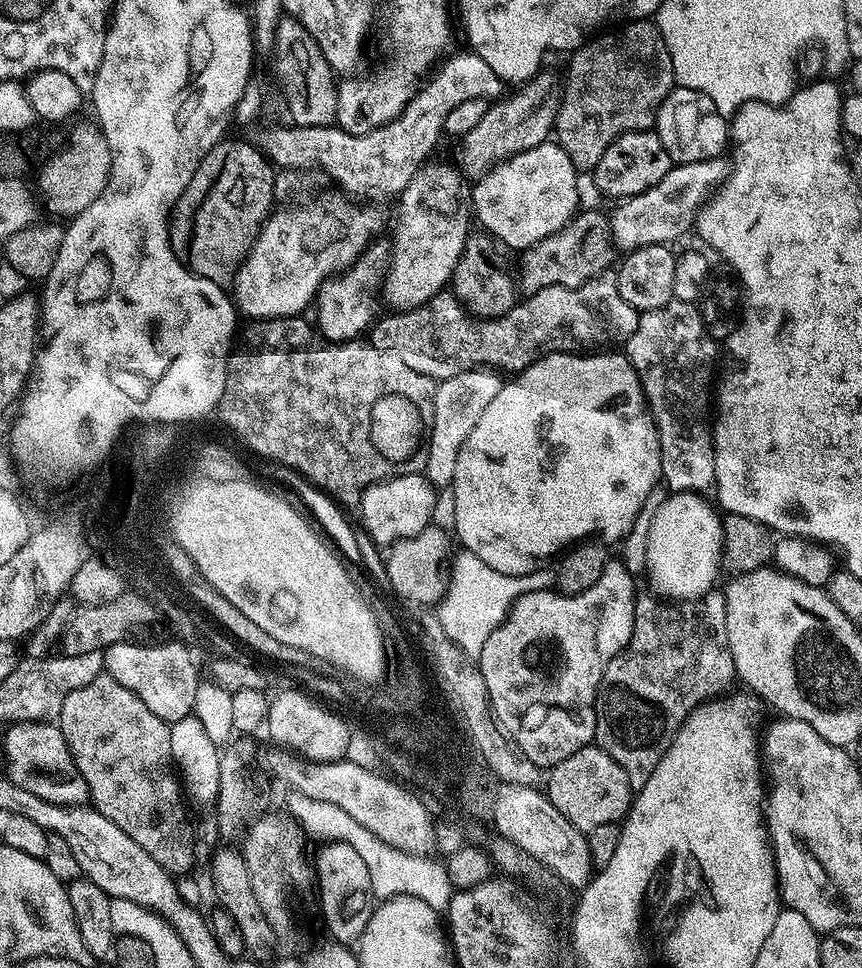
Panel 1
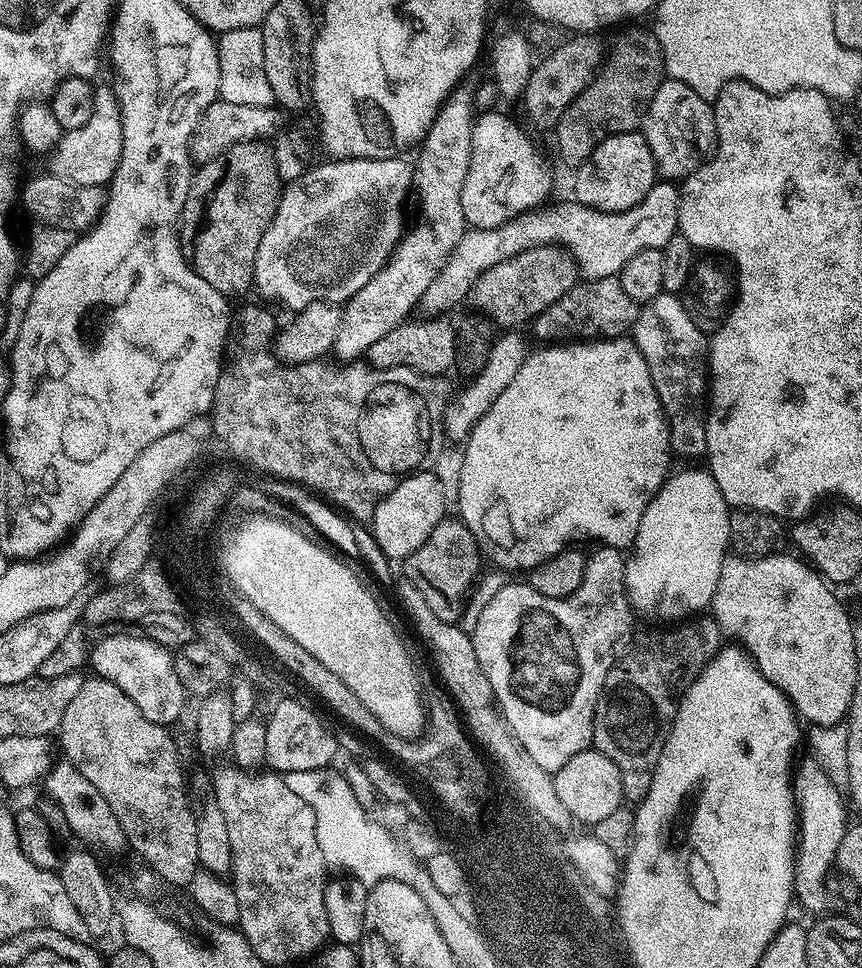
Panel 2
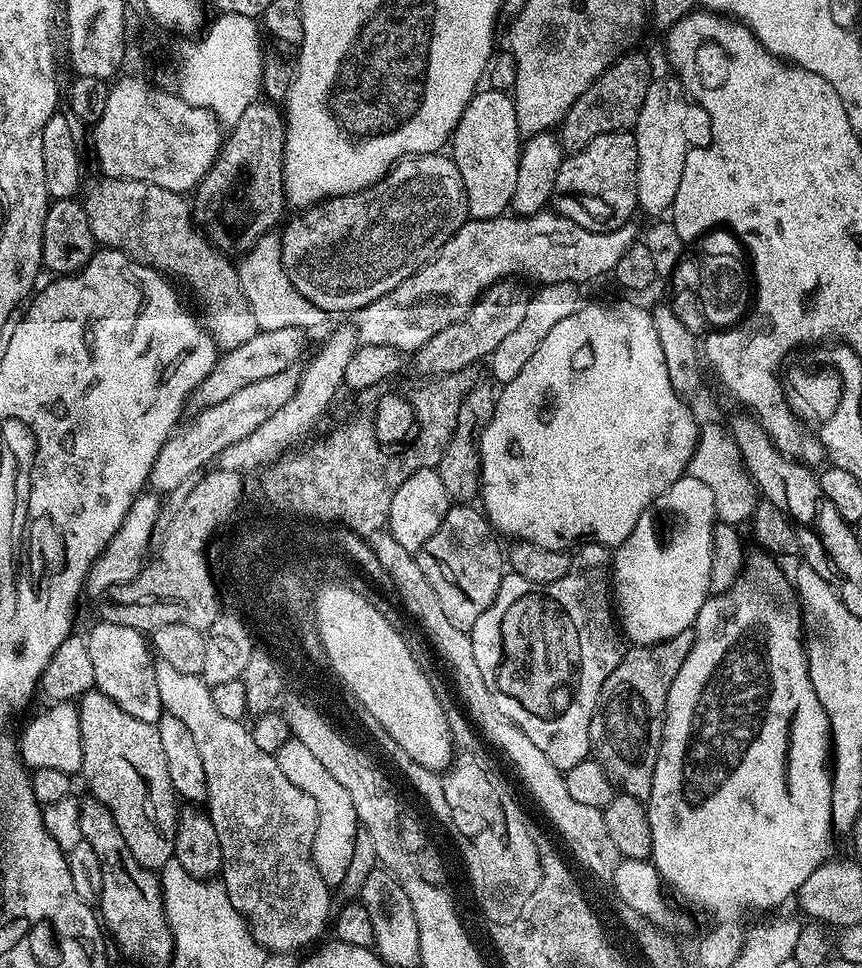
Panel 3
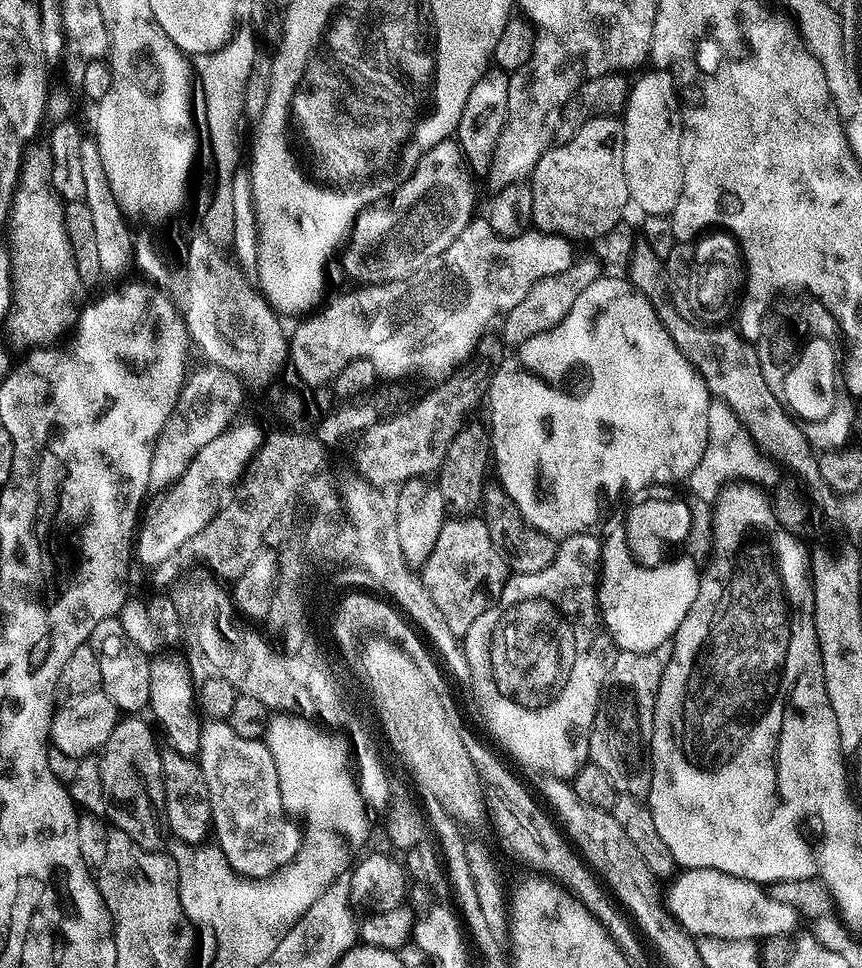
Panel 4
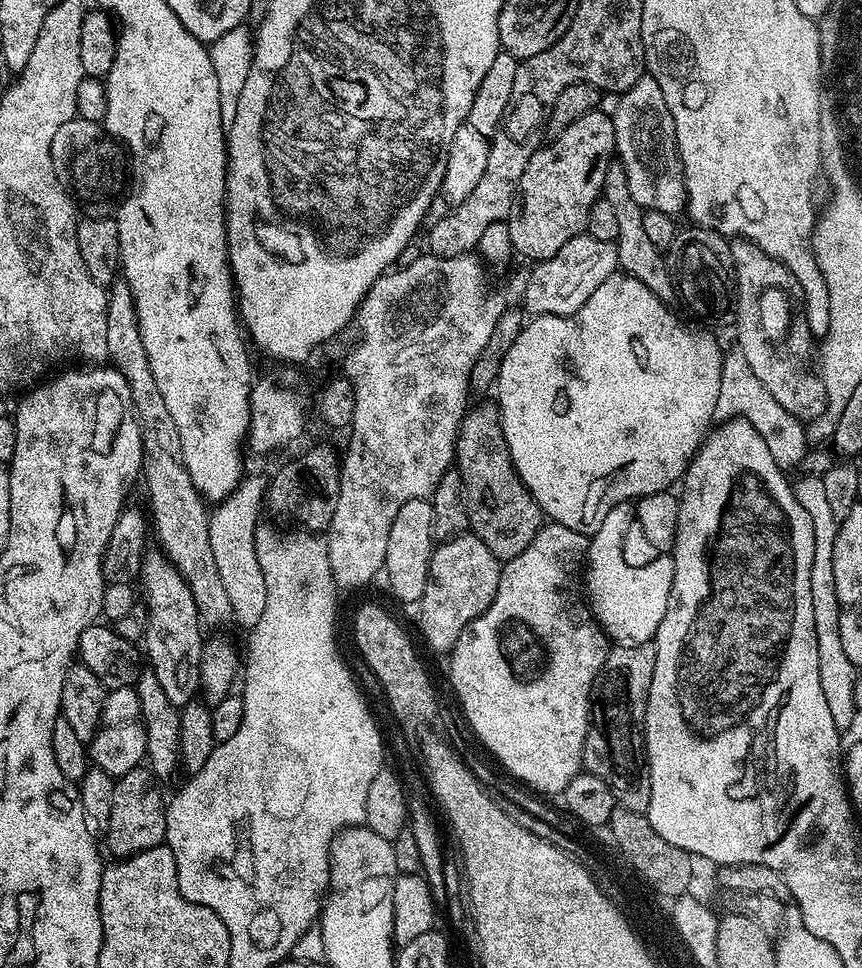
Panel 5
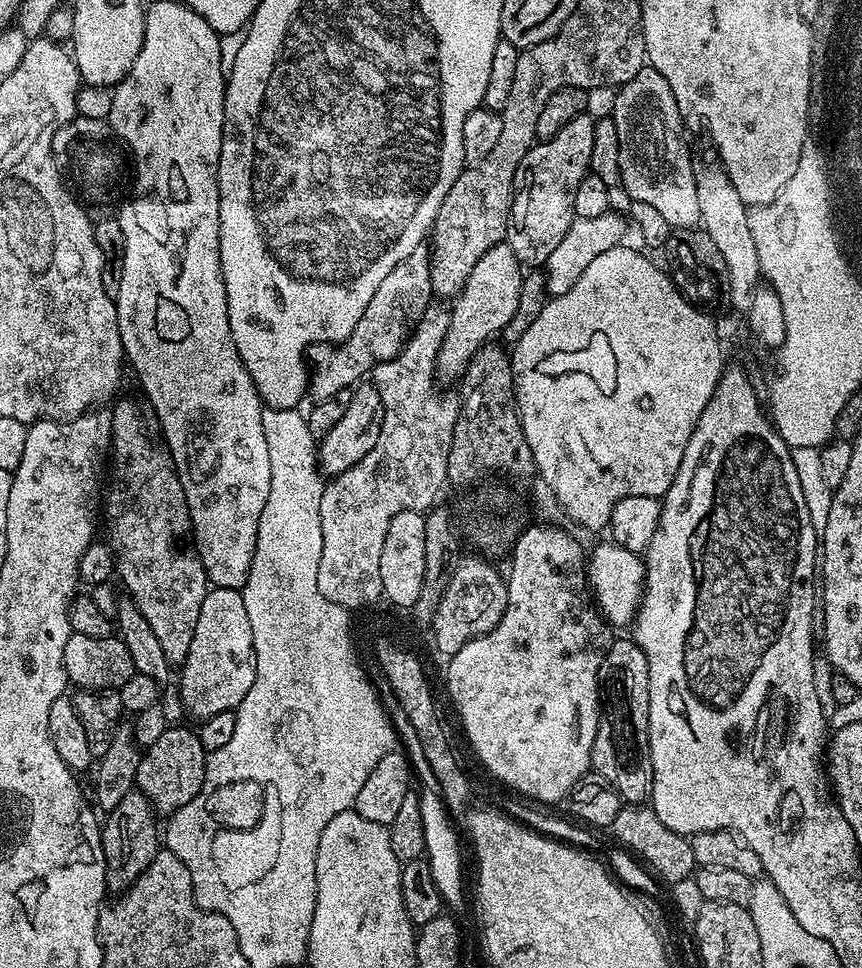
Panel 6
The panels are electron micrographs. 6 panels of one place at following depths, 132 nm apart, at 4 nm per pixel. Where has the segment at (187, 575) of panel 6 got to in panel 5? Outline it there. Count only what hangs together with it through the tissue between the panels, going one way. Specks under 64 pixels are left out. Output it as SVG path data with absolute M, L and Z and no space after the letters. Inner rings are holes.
M159 550L145 551L138 584L142 589L142 604L145 604L143 607L148 617L142 641L147 663L148 660L152 663L149 664L150 670L157 675L166 698L170 698L176 708L185 708L191 700L197 699L201 691L200 663L203 660L206 636L200 633L200 611L182 574L178 574L175 566Z

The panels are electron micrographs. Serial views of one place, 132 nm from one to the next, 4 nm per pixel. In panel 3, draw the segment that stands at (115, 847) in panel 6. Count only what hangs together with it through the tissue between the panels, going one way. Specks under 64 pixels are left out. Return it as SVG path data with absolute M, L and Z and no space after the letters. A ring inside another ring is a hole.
M93 690L81 696L78 701L78 707L80 711L80 736L81 744L84 747L84 761L81 764L82 778L88 783L88 788L93 799L102 802L102 806L106 806L106 810L110 810L110 814L114 814L114 822L118 822L118 830L122 834L122 838L126 838L126 846L130 846L130 854L134 854L134 858L144 868L151 868L153 870L159 870L166 866L168 860L173 859L174 856L174 836L170 831L170 820L164 816L159 816L156 813L156 804L152 801L152 788L148 785L148 780L144 777L144 772L140 768L157 768L157 770L163 770L166 766L166 753L162 750L162 738L158 738L158 730L156 725L150 722L142 722L139 718L133 718L132 715L126 714L126 710L122 710L122 706L118 702L114 702L106 694L102 694L98 690Z

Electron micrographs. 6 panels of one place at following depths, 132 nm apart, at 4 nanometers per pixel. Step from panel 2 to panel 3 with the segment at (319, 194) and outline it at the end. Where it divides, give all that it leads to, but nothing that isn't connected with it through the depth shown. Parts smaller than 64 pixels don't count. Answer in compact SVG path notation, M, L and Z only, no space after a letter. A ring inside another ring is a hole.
M427 152L421 156L405 156L402 160L397 160L396 165L377 184L372 184L360 192L353 192L350 196L334 196L323 203L314 204L311 208L305 208L295 213L296 217L283 225L280 235L281 244L281 266L285 274L289 276L290 282L298 290L298 293L307 298L310 303L320 307L324 313L348 312L355 313L357 308L365 308L370 302L382 298L394 286L406 282L410 274L414 274L440 251L441 246L455 234L464 224L467 224L470 217L468 215L468 203L466 202L466 190L462 186L462 174L458 174L458 166L452 161L451 155L440 152Z

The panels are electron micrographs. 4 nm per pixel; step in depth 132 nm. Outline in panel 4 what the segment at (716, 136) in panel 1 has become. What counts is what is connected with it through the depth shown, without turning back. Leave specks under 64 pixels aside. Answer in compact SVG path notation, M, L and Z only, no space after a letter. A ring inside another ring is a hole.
M651 70L652 72L645 71L643 74L645 76L640 76L637 80L633 79L631 81L630 87L628 89L628 101L624 103L624 110L622 113L622 123L624 126L624 169L626 170L626 186L628 187L628 199L631 201L633 205L637 204L638 207L641 208L641 213L644 216L666 216L671 217L672 211L674 210L674 206L678 206L678 198L680 197L680 191L682 191L682 162L680 161L680 140L684 136L684 125L682 123L682 101L678 95L678 89L676 83L674 82L674 78L671 76L670 73L665 72L663 70Z

